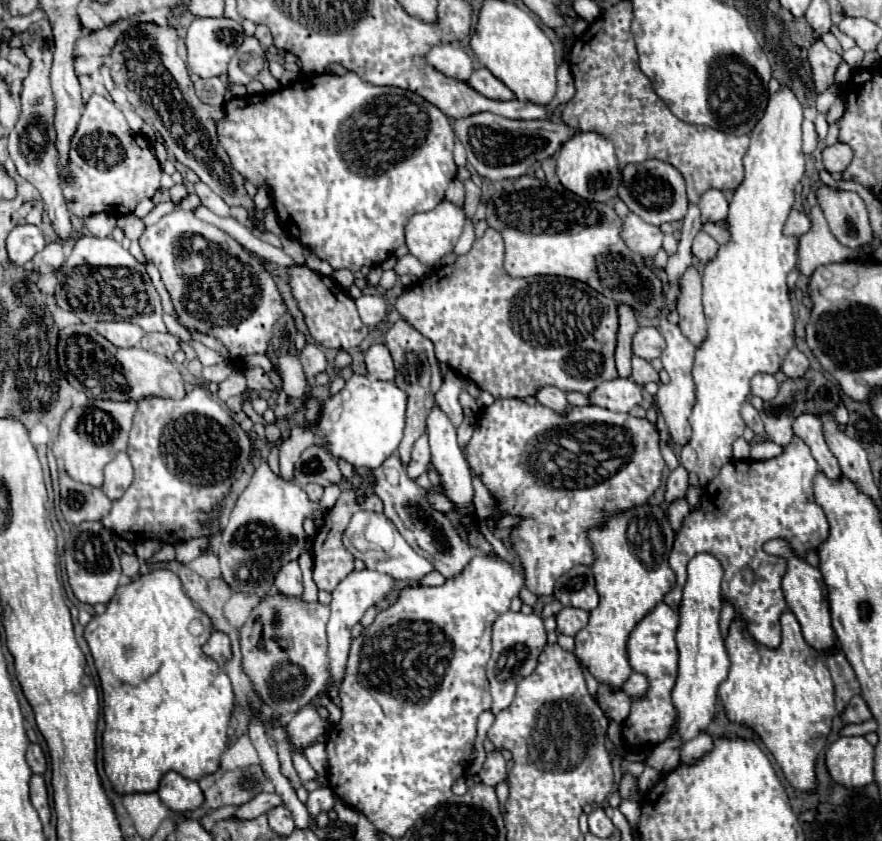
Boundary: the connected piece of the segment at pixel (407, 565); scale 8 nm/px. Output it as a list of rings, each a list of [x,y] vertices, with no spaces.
[[[359,510],[353,514],[347,530],[343,532],[343,546],[345,550],[349,550],[355,558],[365,562],[365,568],[369,570],[377,570],[381,574],[387,574],[395,580],[405,580],[405,582],[419,582],[427,572],[435,570],[433,564],[429,560],[425,560],[423,556],[419,556],[399,534],[399,530],[395,528],[395,524],[391,524],[391,520],[387,520],[385,514],[377,514],[377,512],[367,512],[367,510]]]

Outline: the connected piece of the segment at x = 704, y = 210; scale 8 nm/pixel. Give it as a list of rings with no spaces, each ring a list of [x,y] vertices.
[[[707,190],[701,200],[701,222],[723,222],[727,218],[727,200],[721,190]]]

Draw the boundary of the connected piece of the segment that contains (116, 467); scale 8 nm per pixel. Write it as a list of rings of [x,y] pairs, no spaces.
[[[119,452],[113,462],[107,464],[105,468],[105,482],[103,482],[103,492],[111,498],[117,500],[123,496],[123,492],[129,488],[133,480],[133,466],[127,456],[127,452]]]

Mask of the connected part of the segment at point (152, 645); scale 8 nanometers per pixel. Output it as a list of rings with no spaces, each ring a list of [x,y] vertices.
[[[155,570],[127,586],[119,586],[107,610],[93,616],[85,626],[85,640],[103,690],[105,774],[121,796],[155,792],[161,778],[171,770],[195,782],[219,770],[221,754],[229,746],[235,696],[229,676],[201,650],[209,636],[209,616],[193,606],[171,570]]]

